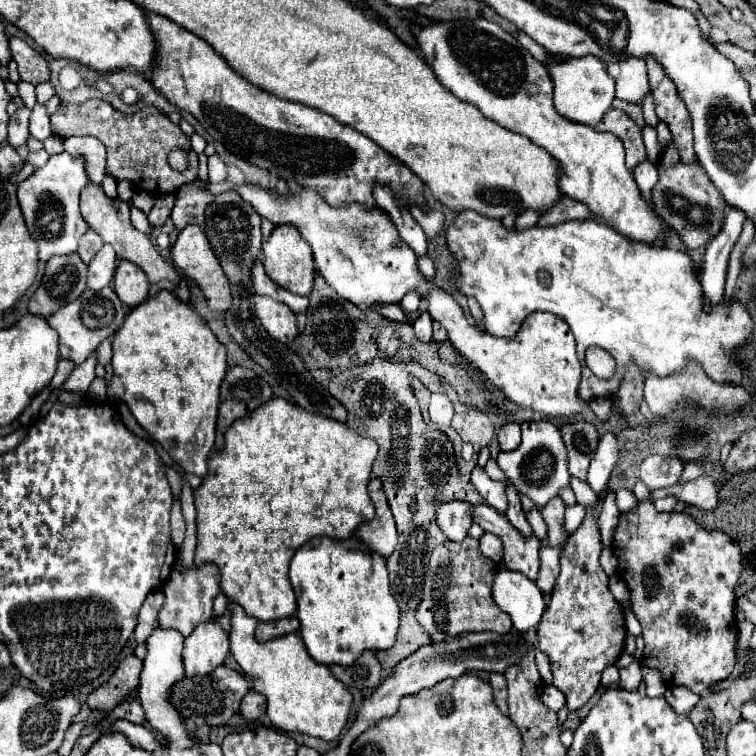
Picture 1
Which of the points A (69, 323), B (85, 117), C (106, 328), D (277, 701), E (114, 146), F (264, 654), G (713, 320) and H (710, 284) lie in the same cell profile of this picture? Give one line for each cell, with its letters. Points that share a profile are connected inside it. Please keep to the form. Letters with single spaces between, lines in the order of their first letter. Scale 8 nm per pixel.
A C
B E
D F
G
H

